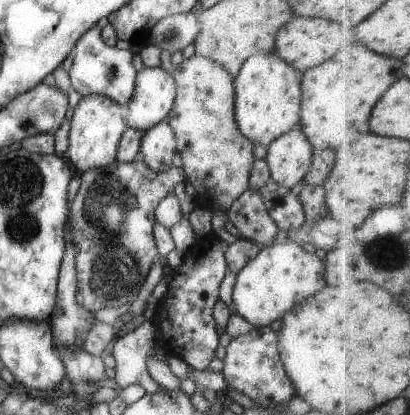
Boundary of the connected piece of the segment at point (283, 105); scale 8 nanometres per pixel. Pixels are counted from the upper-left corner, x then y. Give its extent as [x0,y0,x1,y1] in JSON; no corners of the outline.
[234,53,301,147]

